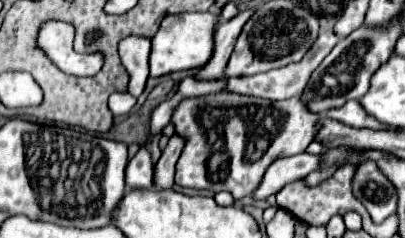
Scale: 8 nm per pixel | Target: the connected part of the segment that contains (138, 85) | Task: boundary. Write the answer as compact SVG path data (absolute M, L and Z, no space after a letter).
M130 35L120 41L120 59L130 73L128 91L134 97L138 97L144 91L144 85L148 79L146 63L148 63L148 55L150 55L150 45L152 43L148 37L138 37L138 35Z

